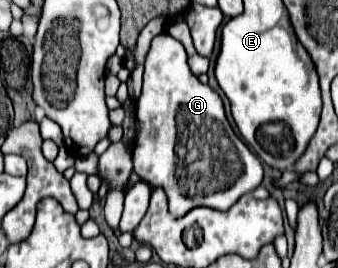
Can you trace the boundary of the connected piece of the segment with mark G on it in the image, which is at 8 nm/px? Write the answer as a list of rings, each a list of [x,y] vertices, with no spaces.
[[[160,33],[152,39],[142,95],[136,101],[136,115],[138,137],[132,155],[134,171],[152,187],[166,191],[168,207],[174,217],[182,217],[188,209],[200,205],[228,211],[242,195],[262,183],[262,163],[232,131],[220,95],[210,85],[198,81],[188,67],[182,43],[168,33]]]

